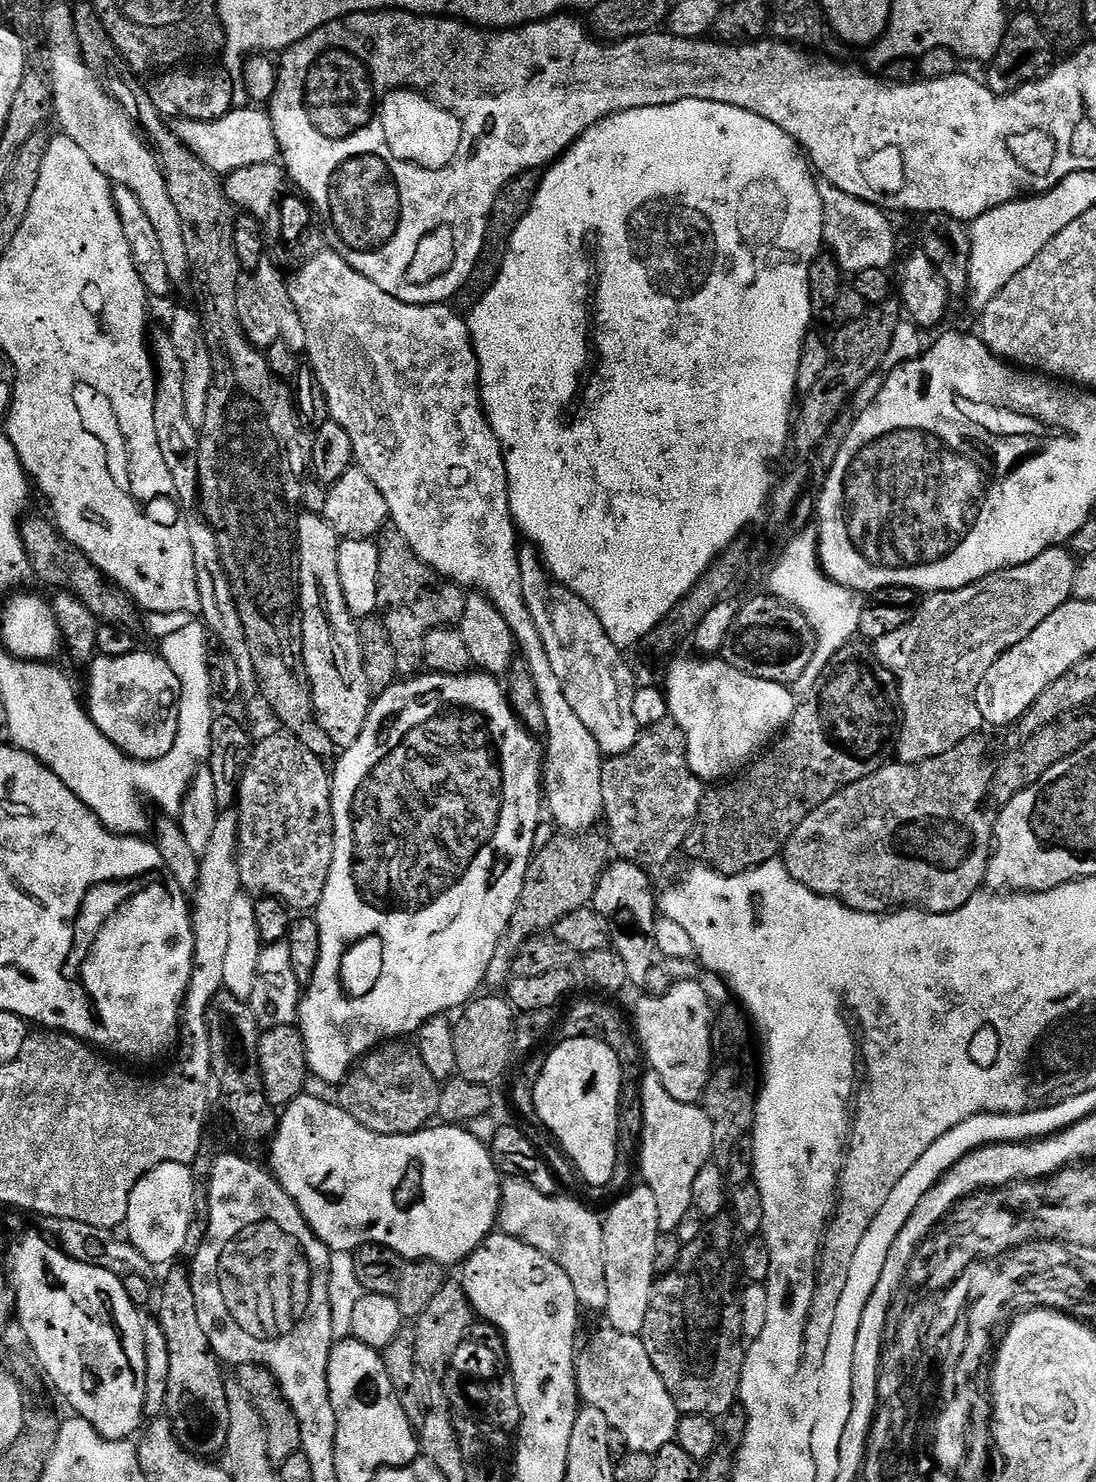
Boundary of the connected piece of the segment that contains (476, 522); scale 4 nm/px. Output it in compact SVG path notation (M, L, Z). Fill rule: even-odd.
M394 298L396 304L396 314L400 312L400 316L396 316L396 320L404 322L406 328L408 328L408 346L414 346L416 350L420 348L420 358L418 354L406 354L408 358L408 380L404 380L404 384L400 386L402 394L396 398L400 404L406 402L406 406L400 408L398 412L398 422L396 422L396 412L392 414L392 420L388 418L386 426L374 426L374 428L382 428L382 430L376 430L376 432L386 432L384 436L382 434L374 434L370 432L368 438L366 438L366 430L362 432L362 428L366 426L360 426L360 428L347 428L346 432L350 436L350 442L353 443L353 450L355 452L355 463L359 467L363 468L366 475L371 478L374 483L377 484L377 488L382 492L386 498L386 502L389 503L389 517L391 523L396 523L397 528L400 530L399 535L409 544L414 550L414 554L420 559L426 566L430 566L434 569L439 576L444 577L446 580L451 580L452 583L460 585L465 590L479 590L485 596L491 600L494 607L497 608L507 620L509 626L512 628L512 632L515 636L515 643L518 645L519 651L524 651L522 656L523 663L528 664L531 671L531 677L534 680L534 684L537 687L537 696L540 704L539 713L543 721L544 732L548 734L548 748L547 744L544 750L544 768L545 771L550 774L550 780L545 781L544 784L544 796L546 799L546 806L550 808L550 812L557 824L564 828L562 829L568 834L586 834L592 830L598 820L603 819L604 816L604 798L602 794L602 774L604 755L601 748L598 746L598 742L594 740L594 736L590 734L586 726L583 726L581 719L574 713L573 707L570 706L570 702L566 701L565 692L562 690L561 679L554 672L554 668L550 666L550 658L546 654L546 646L542 642L542 634L538 632L538 626L534 622L534 618L530 614L528 609L528 603L524 597L524 591L522 590L522 570L520 569L520 548L518 543L516 544L516 536L518 537L518 529L512 519L512 511L510 510L510 502L508 501L508 466L506 463L505 449L500 447L500 439L496 436L494 430L488 421L488 413L485 411L485 405L482 399L482 387L480 385L480 362L476 357L476 345L472 343L472 333L468 330L468 321L462 315L459 316L454 309L448 308L447 303L442 304L407 304L402 302L398 298ZM366 440L376 440L376 442L386 442L390 446L366 446Z

